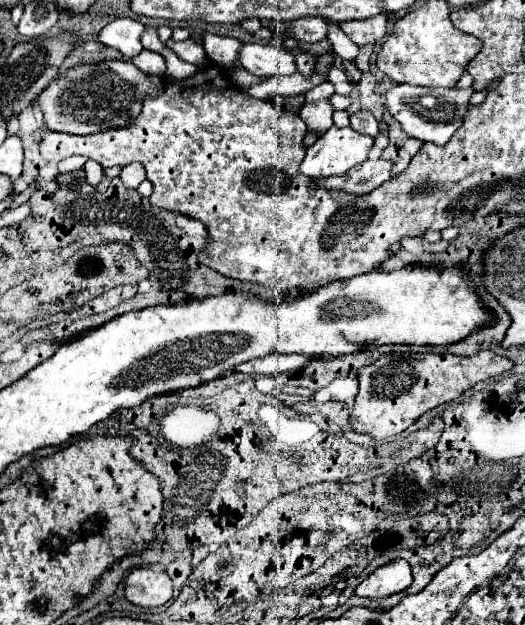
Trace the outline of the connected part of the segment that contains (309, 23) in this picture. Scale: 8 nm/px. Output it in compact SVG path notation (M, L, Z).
M302 17L298 21L292 21L290 29L286 31L288 37L294 37L298 41L304 43L320 43L326 39L328 29L326 29L326 21L318 19L318 17Z

